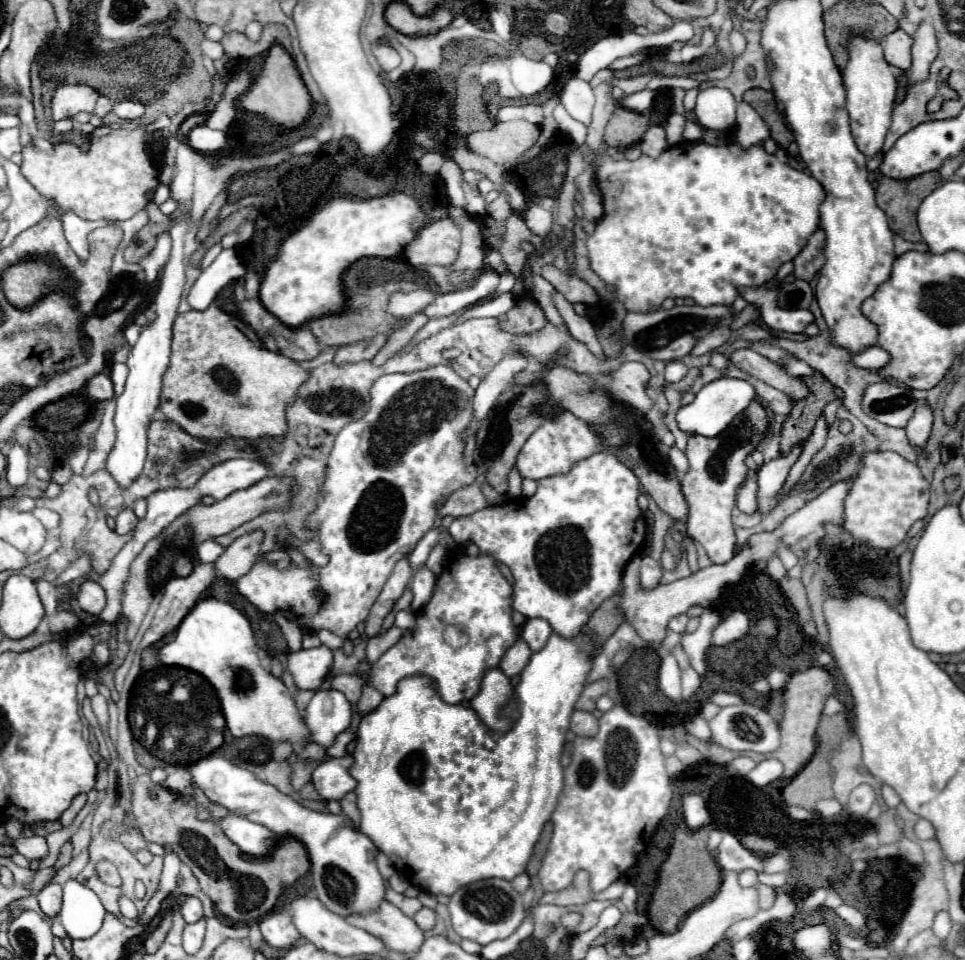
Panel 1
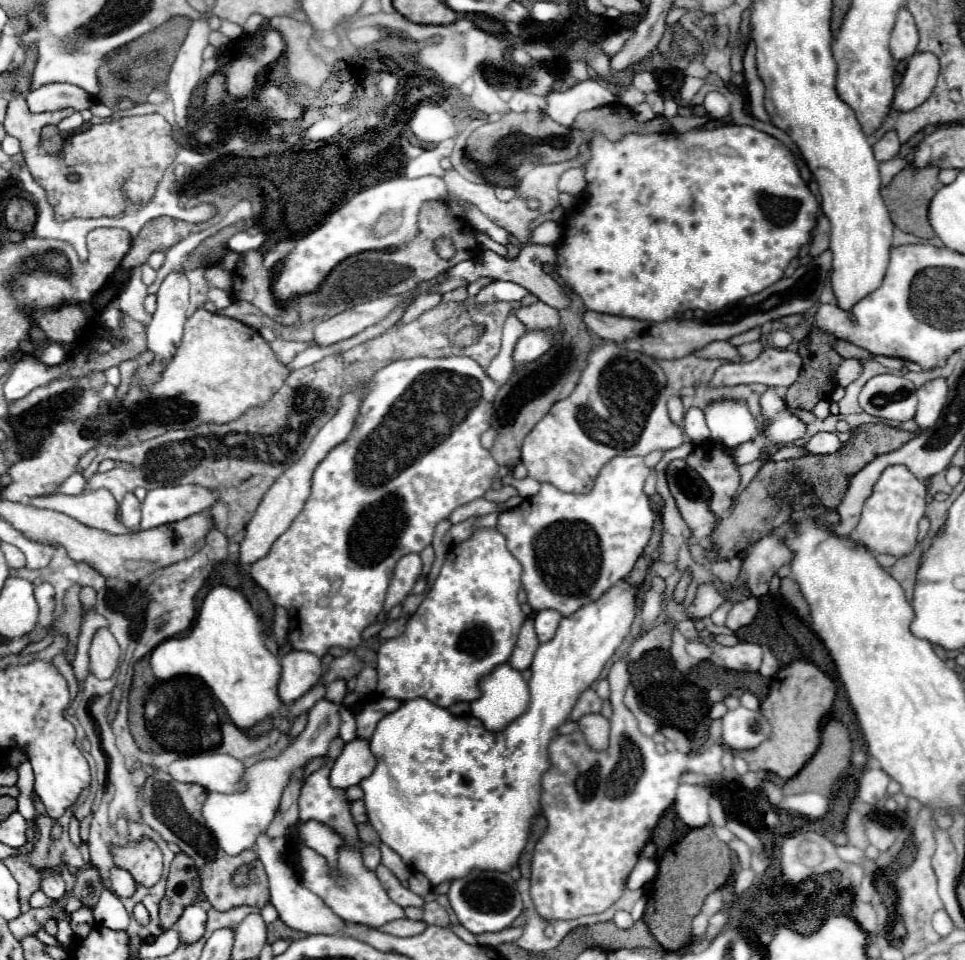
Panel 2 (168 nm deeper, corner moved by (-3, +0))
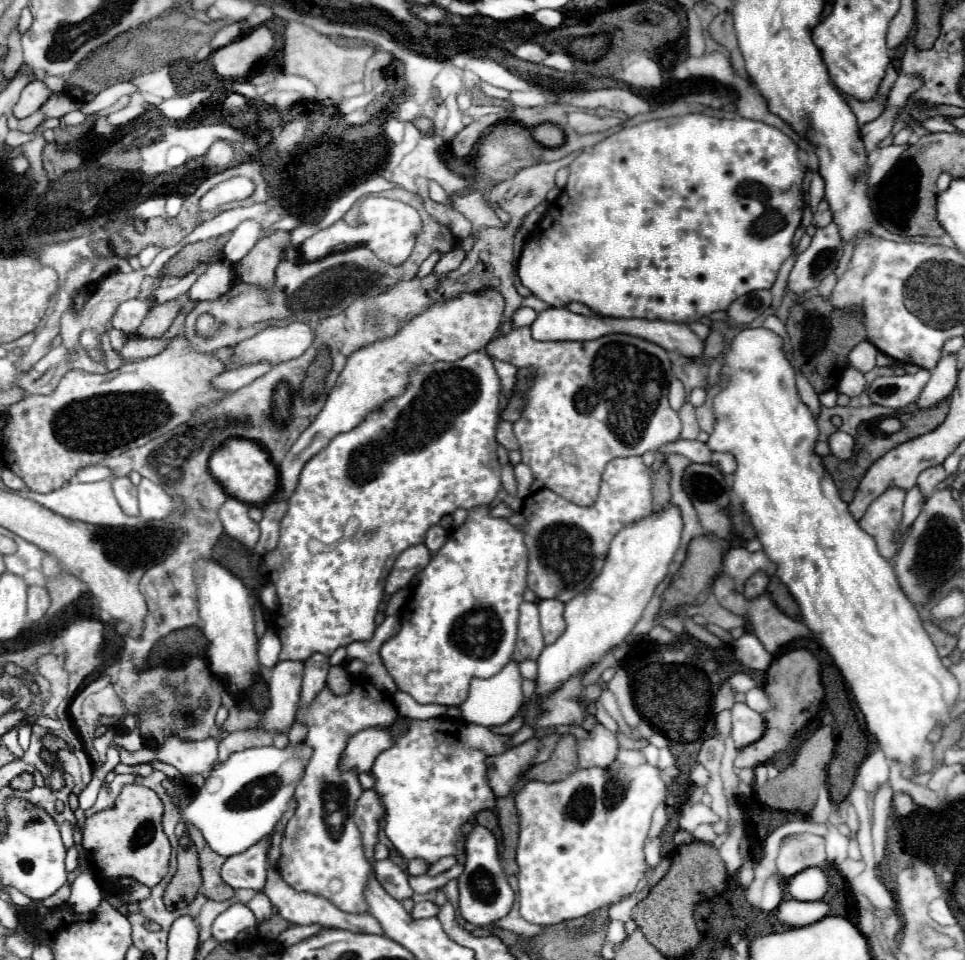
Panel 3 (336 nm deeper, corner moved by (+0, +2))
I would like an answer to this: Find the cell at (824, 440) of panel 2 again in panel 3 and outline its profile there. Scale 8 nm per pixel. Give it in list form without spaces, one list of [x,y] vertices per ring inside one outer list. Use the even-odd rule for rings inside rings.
[[[837,430],[831,438],[829,438],[829,446],[833,450],[833,454],[841,460],[847,460],[849,456],[853,456],[853,446],[855,446],[855,440],[853,436]]]

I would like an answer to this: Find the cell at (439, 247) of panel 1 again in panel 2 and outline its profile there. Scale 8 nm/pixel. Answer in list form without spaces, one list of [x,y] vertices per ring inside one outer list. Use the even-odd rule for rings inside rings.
[[[438,238],[438,240],[434,242],[434,250],[436,250],[436,254],[438,254],[440,258],[444,258],[444,260],[448,260],[448,258],[452,258],[452,256],[456,254],[456,248],[452,246],[452,240],[450,240],[450,238]]]

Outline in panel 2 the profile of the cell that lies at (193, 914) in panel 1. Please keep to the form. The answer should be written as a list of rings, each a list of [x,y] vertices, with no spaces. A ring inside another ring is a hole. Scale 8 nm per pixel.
[[[190,904],[176,922],[176,926],[184,944],[192,944],[200,940],[206,932],[206,910],[200,908],[198,904]]]

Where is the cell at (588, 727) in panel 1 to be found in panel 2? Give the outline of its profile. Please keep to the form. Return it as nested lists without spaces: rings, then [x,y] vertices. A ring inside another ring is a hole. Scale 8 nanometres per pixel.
[[[586,714],[578,720],[578,728],[584,734],[586,742],[594,750],[606,750],[608,748],[608,732],[610,722],[602,714]]]

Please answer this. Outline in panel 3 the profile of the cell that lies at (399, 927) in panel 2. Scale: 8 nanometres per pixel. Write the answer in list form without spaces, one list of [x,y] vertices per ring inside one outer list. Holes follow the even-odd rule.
[[[425,900],[425,902],[415,904],[411,914],[413,914],[413,918],[429,918],[429,916],[437,916],[437,912],[439,912],[439,906],[435,902]]]

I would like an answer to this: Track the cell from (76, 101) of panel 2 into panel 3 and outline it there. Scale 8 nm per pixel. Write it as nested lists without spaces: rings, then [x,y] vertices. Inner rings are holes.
[[[39,80],[29,82],[23,88],[21,98],[13,108],[13,116],[19,116],[19,118],[31,116],[33,112],[37,112],[47,102],[47,98],[49,98],[49,90],[47,90],[47,86],[43,82],[39,82]]]

